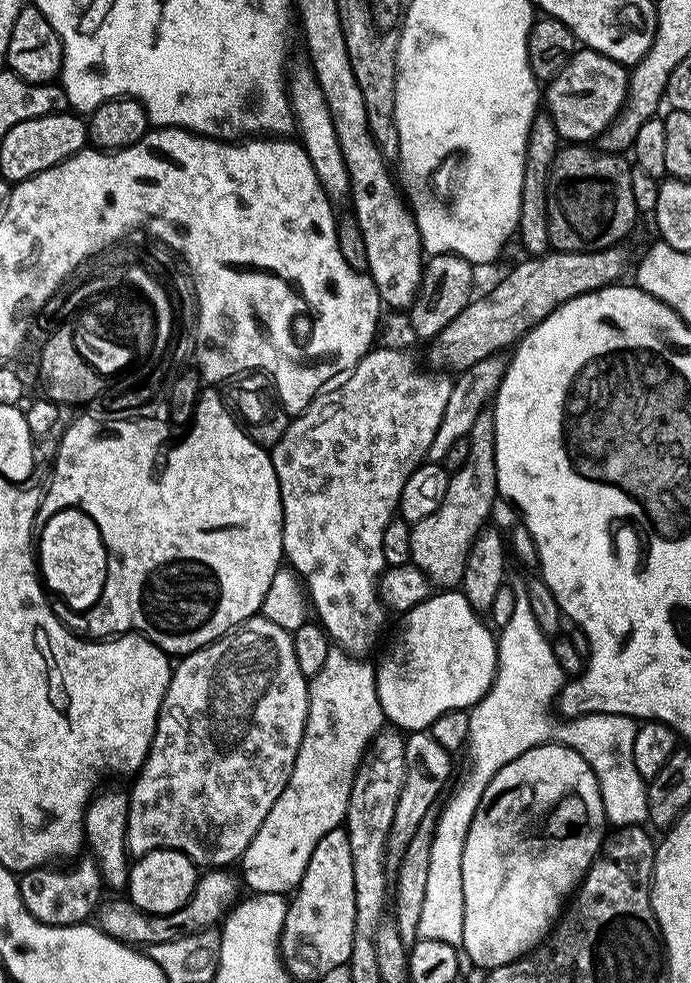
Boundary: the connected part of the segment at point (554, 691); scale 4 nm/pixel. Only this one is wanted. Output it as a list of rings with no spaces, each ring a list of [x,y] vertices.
[[[523,579],[511,581],[516,601],[510,620],[498,632],[496,676],[492,679],[492,689],[468,712],[470,730],[466,753],[472,761],[456,793],[448,801],[443,801],[444,809],[442,804],[440,816],[435,817],[436,829],[432,832],[430,875],[426,882],[426,902],[422,902],[420,936],[450,942],[450,946],[457,949],[464,942],[462,850],[466,846],[466,834],[470,830],[470,822],[474,822],[478,802],[502,766],[514,762],[514,758],[526,754],[526,750],[534,750],[543,744],[565,744],[590,766],[598,782],[605,821],[613,829],[643,825],[648,820],[648,785],[634,766],[637,721],[631,716],[607,714],[579,716],[577,720],[552,720],[554,701],[565,687],[566,677],[562,666],[558,666],[558,658],[554,658],[552,640],[542,634],[530,611],[524,586]]]

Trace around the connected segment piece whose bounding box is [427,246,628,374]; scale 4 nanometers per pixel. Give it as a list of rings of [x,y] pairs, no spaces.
[[[623,247],[603,248],[593,252],[557,252],[549,250],[543,256],[528,256],[517,268],[512,268],[485,296],[477,295],[468,301],[468,305],[444,327],[437,336],[432,337],[428,348],[428,360],[436,370],[447,370],[452,374],[467,372],[482,358],[503,353],[503,348],[511,349],[538,322],[542,322],[558,306],[566,301],[578,298],[587,292],[597,292],[609,284],[617,283],[628,268],[628,256]]]

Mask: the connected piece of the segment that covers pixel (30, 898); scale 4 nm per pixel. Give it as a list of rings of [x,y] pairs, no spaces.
[[[90,858],[77,859],[71,866],[32,868],[19,877],[19,882],[22,906],[26,906],[26,910],[30,910],[30,914],[34,914],[34,918],[46,926],[89,923],[95,917],[106,892],[98,866]]]

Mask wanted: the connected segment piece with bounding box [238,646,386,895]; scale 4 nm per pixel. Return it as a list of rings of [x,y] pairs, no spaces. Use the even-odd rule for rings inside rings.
[[[329,647],[325,665],[316,676],[309,679],[307,724],[290,778],[238,862],[239,869],[242,868],[241,881],[247,889],[250,888],[248,890],[251,893],[285,895],[299,887],[314,847],[323,835],[343,825],[356,769],[371,739],[383,729],[385,722],[381,703],[378,702],[375,667],[366,663],[365,659],[351,656],[338,647]]]

